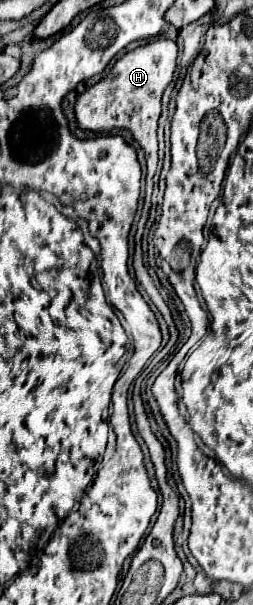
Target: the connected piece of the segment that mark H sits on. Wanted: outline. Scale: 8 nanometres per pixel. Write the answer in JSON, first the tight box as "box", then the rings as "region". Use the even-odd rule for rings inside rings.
{"box":[76,39,178,363],"region":[[[154,39],[148,45],[136,47],[134,51],[122,55],[112,71],[98,81],[94,87],[90,87],[84,95],[78,97],[76,101],[76,121],[82,129],[86,131],[96,131],[96,133],[106,133],[106,131],[114,131],[114,129],[124,129],[130,131],[136,145],[140,149],[144,149],[144,155],[147,160],[147,176],[146,176],[146,189],[144,197],[144,205],[142,215],[137,224],[137,231],[135,234],[135,251],[133,257],[133,267],[135,270],[135,280],[149,295],[151,301],[156,306],[158,311],[164,317],[170,338],[164,348],[159,351],[155,356],[155,363],[160,362],[165,358],[173,349],[177,342],[178,331],[176,329],[170,308],[160,295],[148,269],[143,260],[142,240],[145,226],[148,220],[150,209],[152,206],[151,198],[154,189],[153,177],[156,174],[158,166],[158,139],[156,136],[156,127],[158,127],[158,117],[160,117],[160,99],[164,89],[168,87],[168,83],[172,81],[174,75],[174,67],[176,67],[176,57],[178,57],[178,47],[174,41],[170,39]]]}

